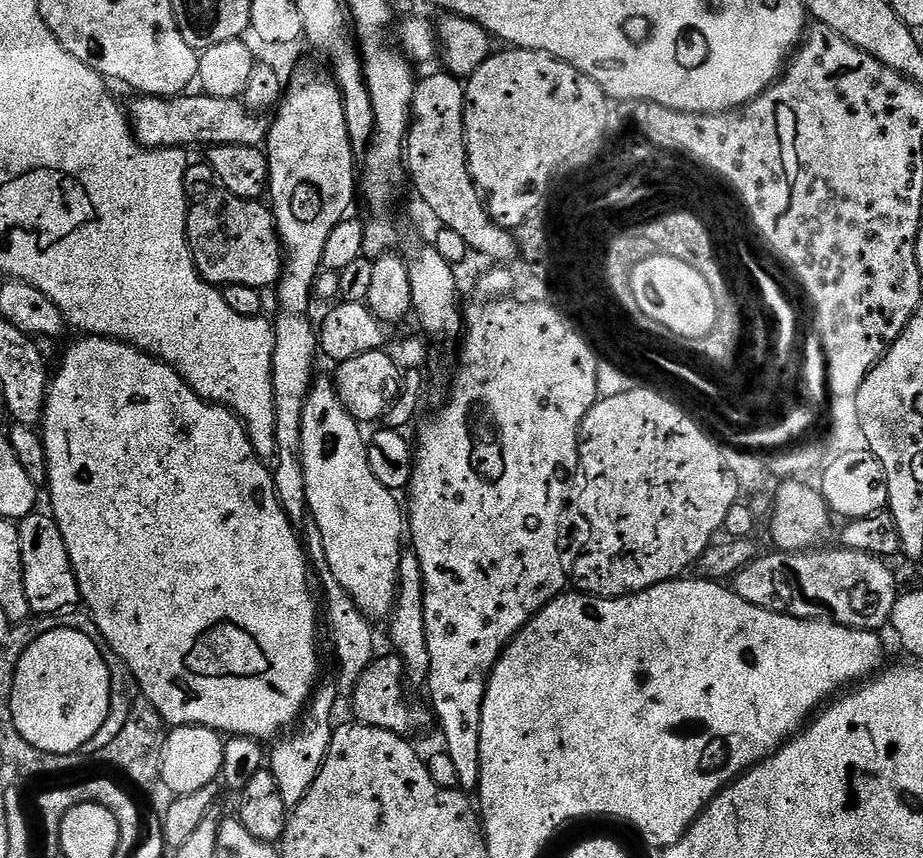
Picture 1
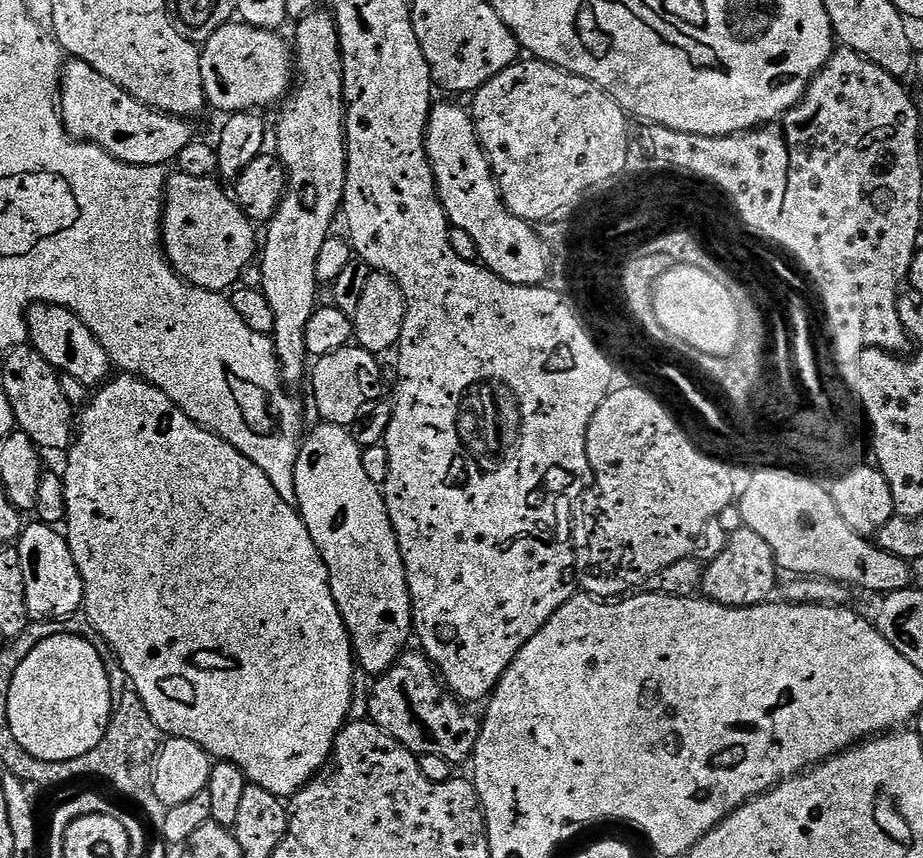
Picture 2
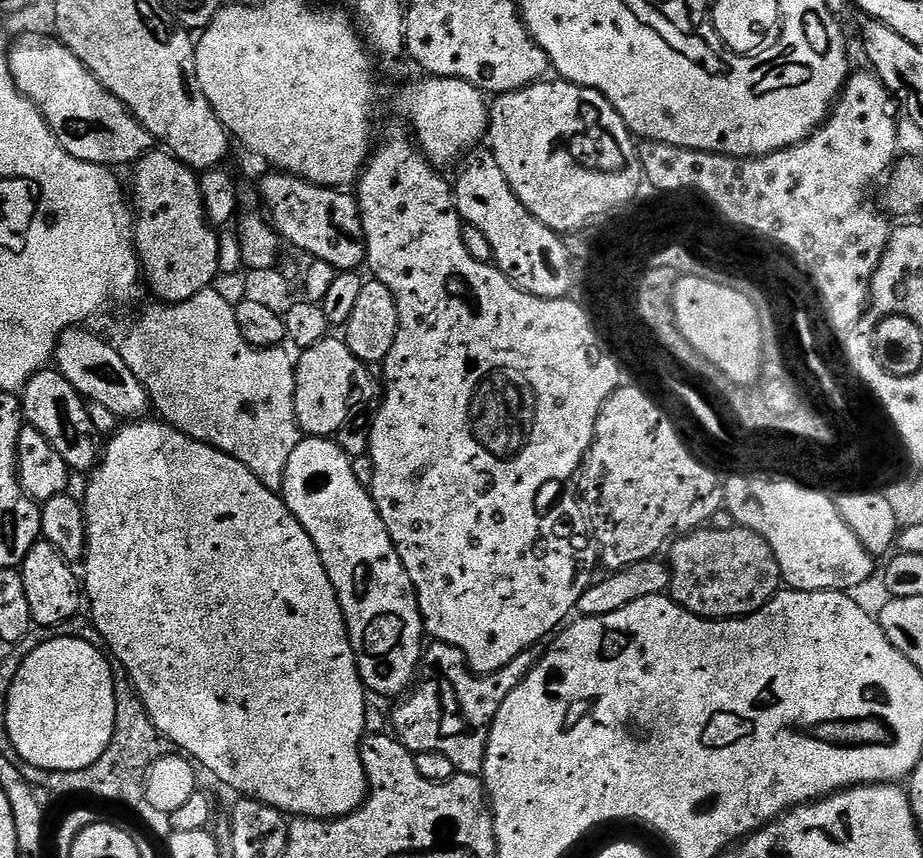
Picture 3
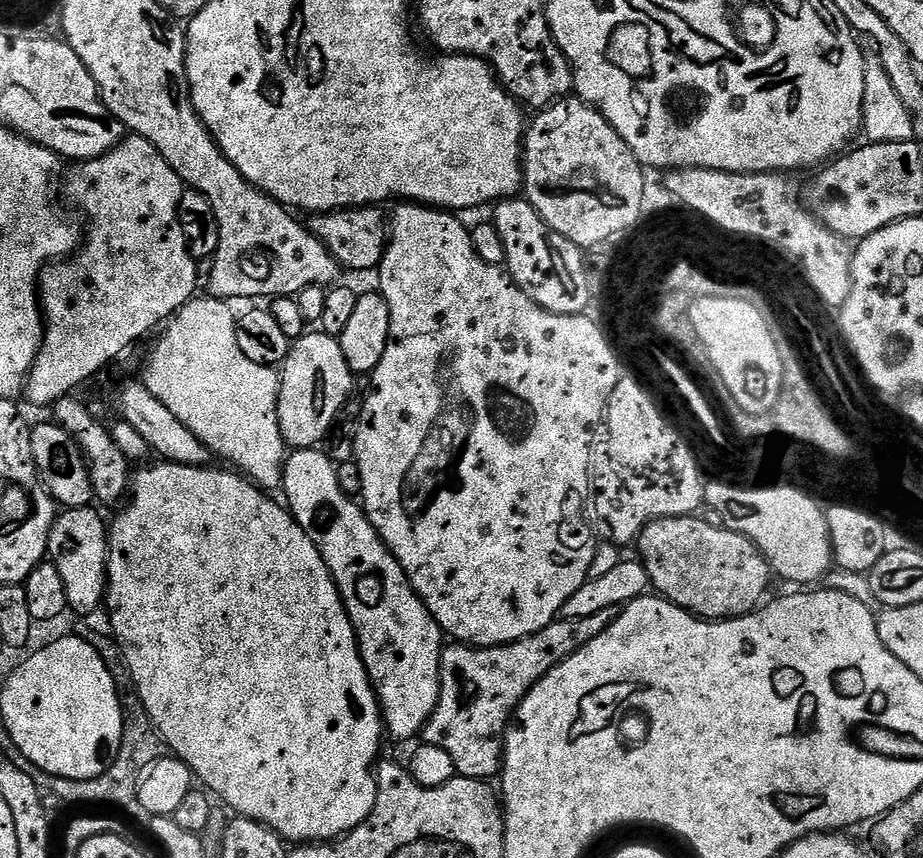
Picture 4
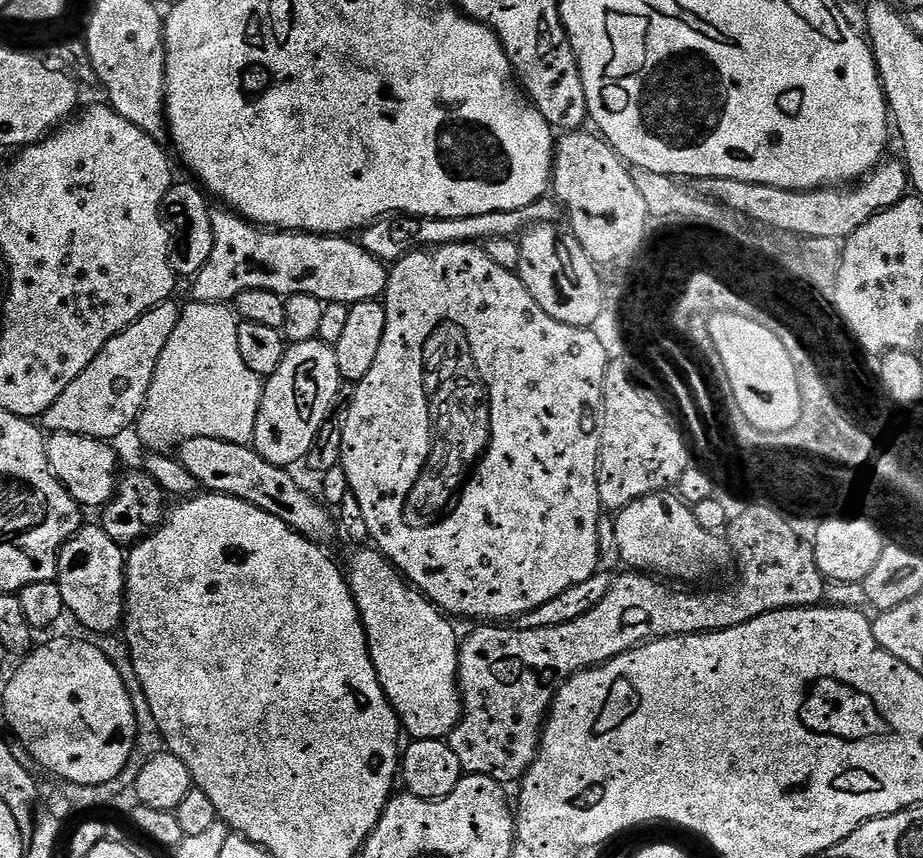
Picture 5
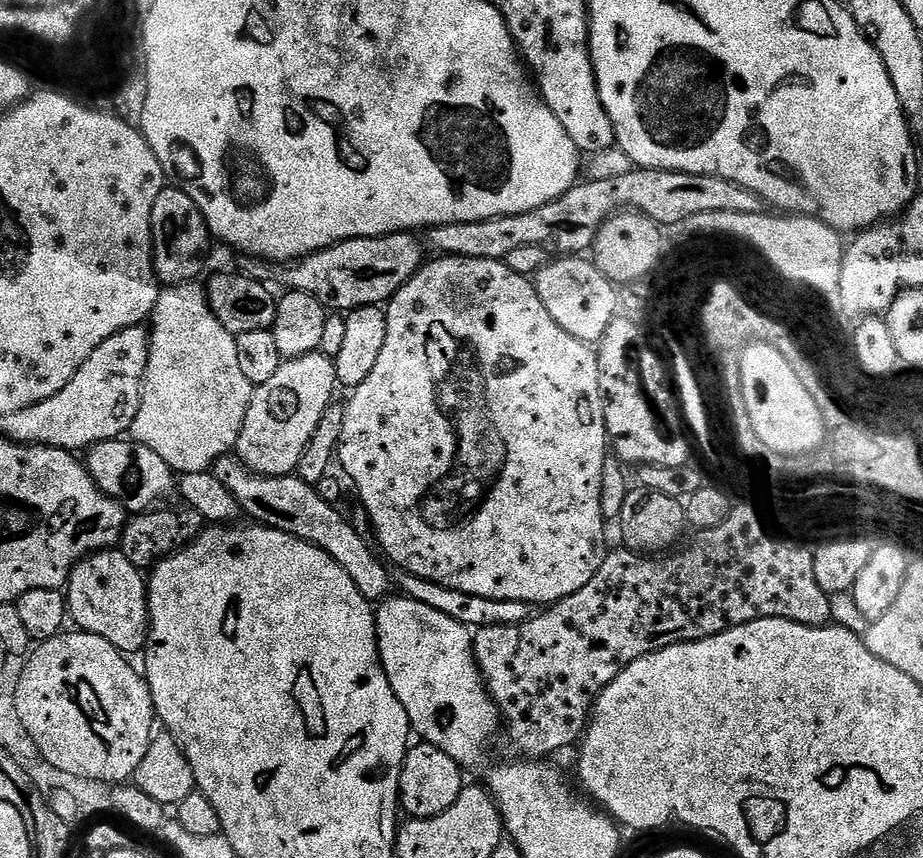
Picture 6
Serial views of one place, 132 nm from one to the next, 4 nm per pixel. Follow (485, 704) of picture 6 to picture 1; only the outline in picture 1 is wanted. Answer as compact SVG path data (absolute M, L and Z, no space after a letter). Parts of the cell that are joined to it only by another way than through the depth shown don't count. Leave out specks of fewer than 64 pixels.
M317 379L312 385L312 392L308 395L306 402L306 410L302 418L302 442L300 443L300 453L304 459L306 498L308 499L310 520L314 528L321 532L322 544L320 548L324 553L325 562L328 563L327 571L337 579L338 585L348 592L350 598L364 616L372 622L377 622L377 620L387 621L392 615L392 607L396 605L396 585L398 584L398 570L400 569L400 557L402 555L400 539L405 539L406 536L406 512L401 501L400 504L396 501L398 499L397 493L390 491L386 486L382 486L382 482L378 482L378 478L374 478L374 470L370 470L370 462L368 461L366 436L360 433L360 428L361 425L348 413L346 406L342 406L340 393L337 392L335 383L331 379Z

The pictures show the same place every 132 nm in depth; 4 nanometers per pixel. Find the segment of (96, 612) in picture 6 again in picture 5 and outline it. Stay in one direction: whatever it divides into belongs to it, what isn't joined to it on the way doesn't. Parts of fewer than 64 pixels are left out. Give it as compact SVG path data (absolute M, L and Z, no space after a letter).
M85 523L60 547L54 583L62 590L65 609L92 632L112 632L124 623L126 552L99 523Z

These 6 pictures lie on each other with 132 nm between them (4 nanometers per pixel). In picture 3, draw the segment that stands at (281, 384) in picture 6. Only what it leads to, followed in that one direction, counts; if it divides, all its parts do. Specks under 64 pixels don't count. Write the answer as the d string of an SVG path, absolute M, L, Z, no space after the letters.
M326 338L314 346L303 349L299 353L296 365L296 421L300 423L301 433L308 436L322 436L325 438L335 437L336 431L346 422L348 413L353 407L352 395L356 392L356 383L368 376L369 369L361 365L354 354L345 346L343 339Z

